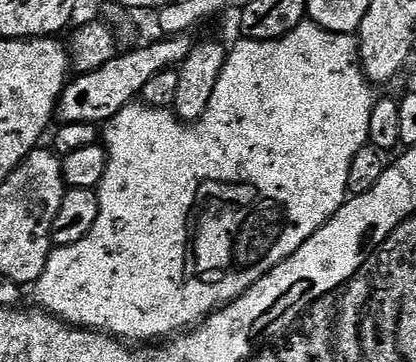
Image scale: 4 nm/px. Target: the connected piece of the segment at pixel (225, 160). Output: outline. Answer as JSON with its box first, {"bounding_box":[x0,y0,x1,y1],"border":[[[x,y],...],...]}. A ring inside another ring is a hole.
{"bounding_box":[33,23,377,343],"border":[[[304,23],[276,41],[239,39],[235,46],[232,44],[221,79],[217,79],[217,87],[213,87],[213,99],[209,99],[209,107],[199,121],[181,121],[171,109],[155,109],[142,103],[127,105],[112,121],[106,122],[101,133],[101,141],[107,151],[107,166],[97,190],[97,223],[93,223],[93,231],[89,231],[81,243],[52,248],[45,271],[41,271],[33,286],[35,297],[40,301],[36,302],[51,316],[68,325],[77,329],[93,329],[124,343],[155,343],[190,330],[216,309],[245,295],[249,287],[273,271],[277,263],[289,259],[293,251],[305,243],[305,239],[312,237],[343,206],[349,196],[349,163],[353,163],[353,155],[357,155],[357,151],[369,144],[369,115],[373,115],[377,100],[374,91],[359,63],[359,43],[352,34],[330,33],[317,24]]]}

